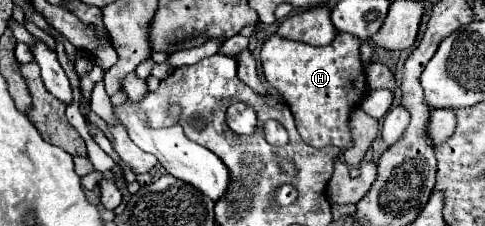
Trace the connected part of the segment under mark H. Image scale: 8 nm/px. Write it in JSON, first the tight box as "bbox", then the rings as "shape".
{"bbox":[260,32,368,150],"shape":[[[338,32],[336,38],[328,46],[310,46],[304,42],[296,42],[296,40],[288,40],[278,34],[272,34],[262,46],[260,60],[262,60],[262,72],[268,80],[268,84],[282,94],[288,108],[292,110],[292,114],[296,118],[296,128],[298,128],[302,140],[314,148],[334,144],[334,146],[346,150],[352,142],[352,134],[350,134],[350,126],[348,126],[350,114],[368,96],[368,82],[366,82],[366,74],[364,74],[362,62],[360,62],[360,40],[346,32]]]}

